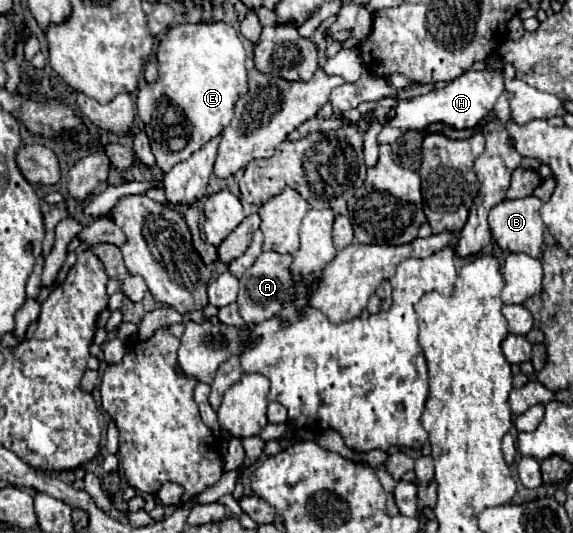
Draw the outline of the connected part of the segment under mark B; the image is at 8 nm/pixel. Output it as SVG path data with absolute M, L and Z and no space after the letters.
M523 197L523 199L505 199L499 205L495 205L489 213L489 227L493 233L493 239L499 243L501 249L507 249L511 253L527 253L529 257L541 257L543 251L543 221L539 217L541 201L537 197Z

